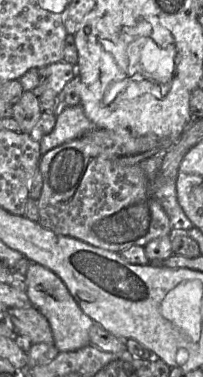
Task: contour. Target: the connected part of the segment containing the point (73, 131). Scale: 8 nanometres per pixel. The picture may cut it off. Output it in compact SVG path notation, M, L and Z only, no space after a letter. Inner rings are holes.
M80 104L62 106L56 118L57 121L53 131L49 134L38 136L41 155L67 141L82 137L87 132L97 128L86 116Z

